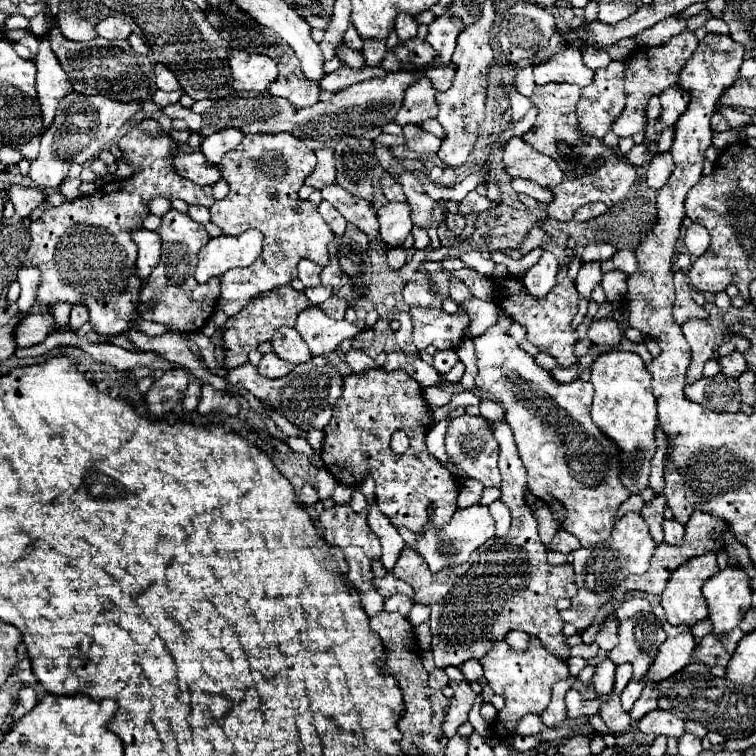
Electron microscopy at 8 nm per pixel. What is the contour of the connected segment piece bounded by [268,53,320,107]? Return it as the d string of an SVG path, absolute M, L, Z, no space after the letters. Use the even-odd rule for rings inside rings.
M294 53L280 57L278 69L280 69L280 75L276 83L272 83L268 89L272 95L286 97L296 107L312 107L318 101L320 87L304 79L304 73L300 71L300 61Z

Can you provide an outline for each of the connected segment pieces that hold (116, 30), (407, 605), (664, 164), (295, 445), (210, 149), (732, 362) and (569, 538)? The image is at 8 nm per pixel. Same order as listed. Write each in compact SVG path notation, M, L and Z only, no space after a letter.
M108 17L96 25L96 33L104 39L128 39L132 27L118 17Z
M392 595L392 597L386 599L386 607L384 607L384 609L386 609L388 613L390 613L390 611L396 611L396 613L400 613L402 617L408 617L412 605L414 605L414 601L410 601L406 595Z
M670 151L654 155L654 159L650 161L650 167L648 167L648 173L646 173L648 187L652 187L652 189L664 187L664 183L668 181L668 175L672 171L674 171L674 161L672 161Z
M288 437L288 445L290 445L290 449L292 449L292 451L302 453L302 455L306 455L308 459L316 453L316 451L308 445L308 441L304 441L304 439L300 439L300 437Z
M222 129L222 131L212 133L210 137L206 137L202 141L202 145L200 145L200 151L206 155L208 161L212 161L214 165L220 165L222 157L228 151L232 151L232 149L236 149L240 145L242 137L244 135L240 131L236 131L236 129Z
M730 353L730 355L726 355L726 357L720 357L720 373L722 375L726 375L726 377L738 377L738 375L742 375L744 371L746 371L746 361L744 361L744 355L742 353Z
M558 531L556 537L552 539L552 543L548 545L548 549L550 549L550 551L560 551L560 553L568 555L568 553L580 549L580 543L578 543L578 539L576 539L574 535L570 535L570 533L566 533L566 531Z

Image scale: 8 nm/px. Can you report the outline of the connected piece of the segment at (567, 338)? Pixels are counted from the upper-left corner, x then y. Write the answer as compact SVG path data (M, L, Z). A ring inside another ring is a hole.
M560 265L556 275L554 289L544 299L532 299L524 287L516 287L516 283L522 283L518 277L504 277L494 279L494 303L506 311L508 317L512 317L516 323L526 327L526 339L534 343L542 353L548 353L556 359L558 367L572 367L578 363L578 357L574 353L574 345L578 343L576 329L572 327L572 319L578 313L578 295L574 283L566 275L566 265Z

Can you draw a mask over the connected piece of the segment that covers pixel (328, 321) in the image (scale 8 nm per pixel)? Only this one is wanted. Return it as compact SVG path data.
M310 307L298 315L298 333L304 337L312 355L324 355L334 351L344 339L354 339L358 327L346 319L336 321L322 313L318 307Z

